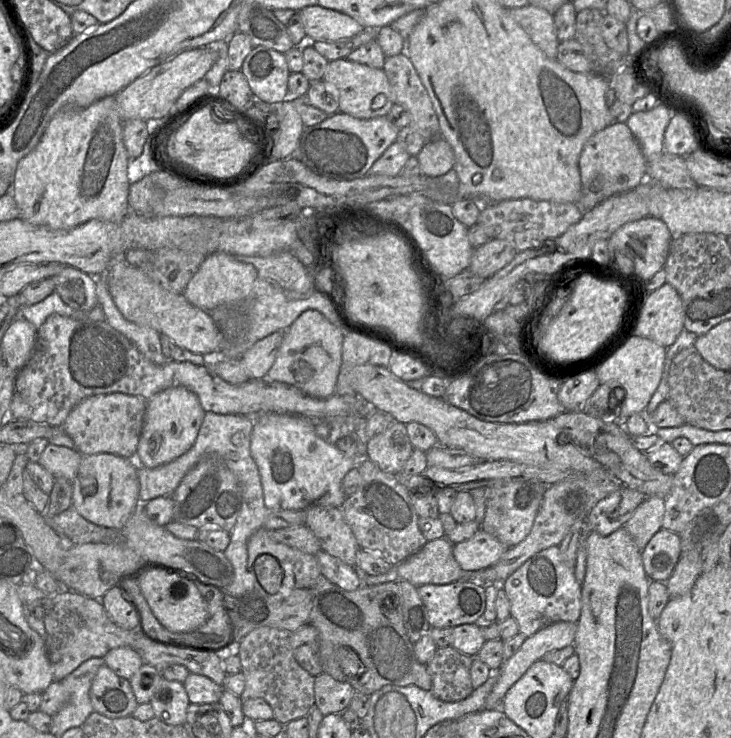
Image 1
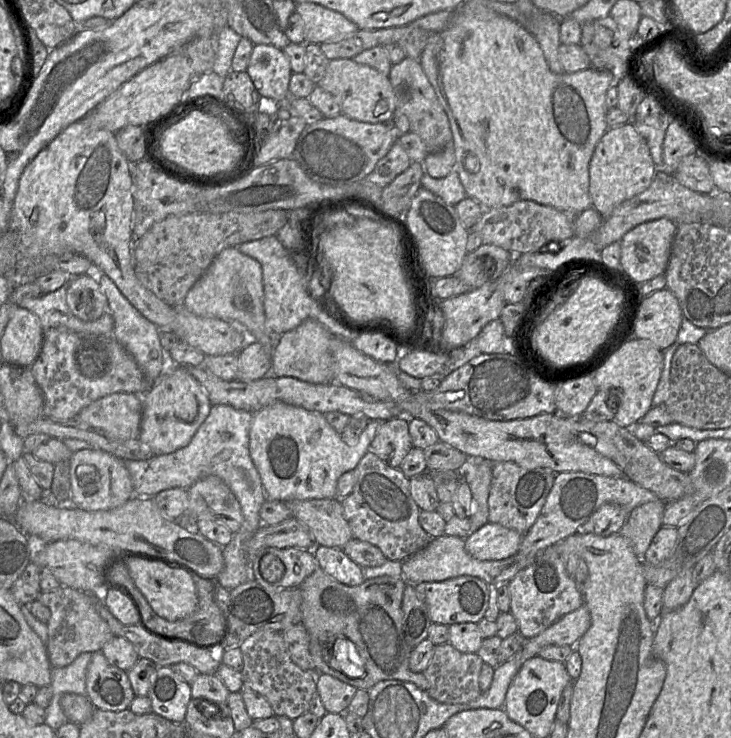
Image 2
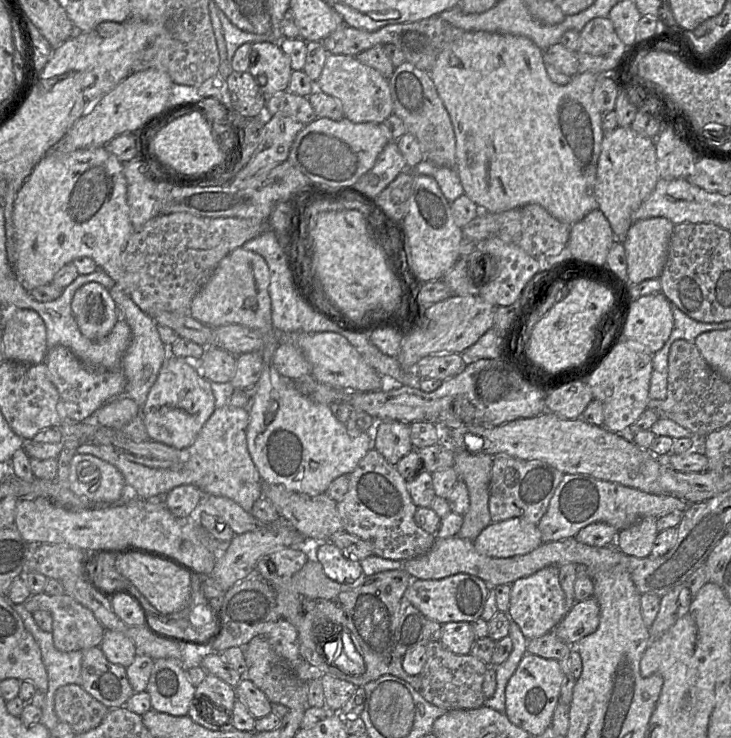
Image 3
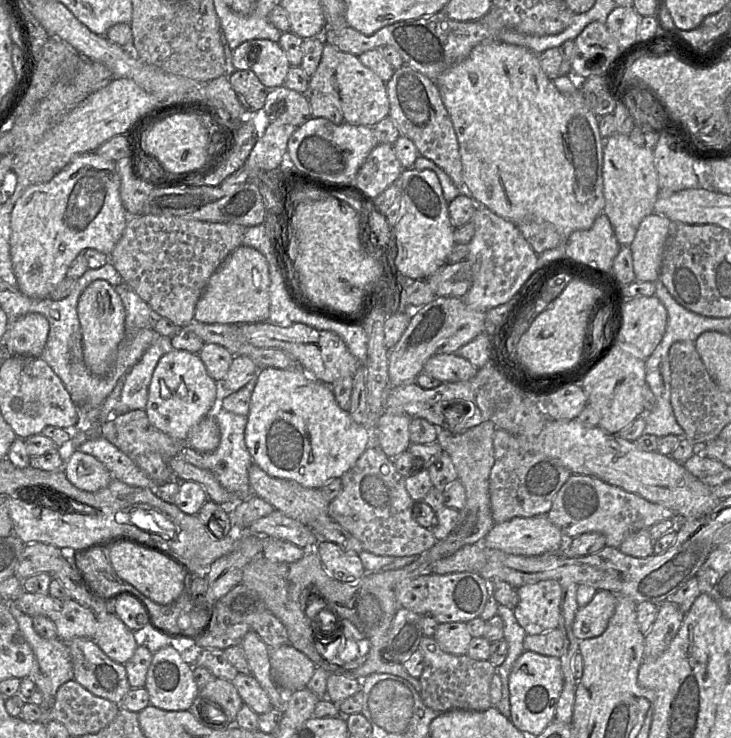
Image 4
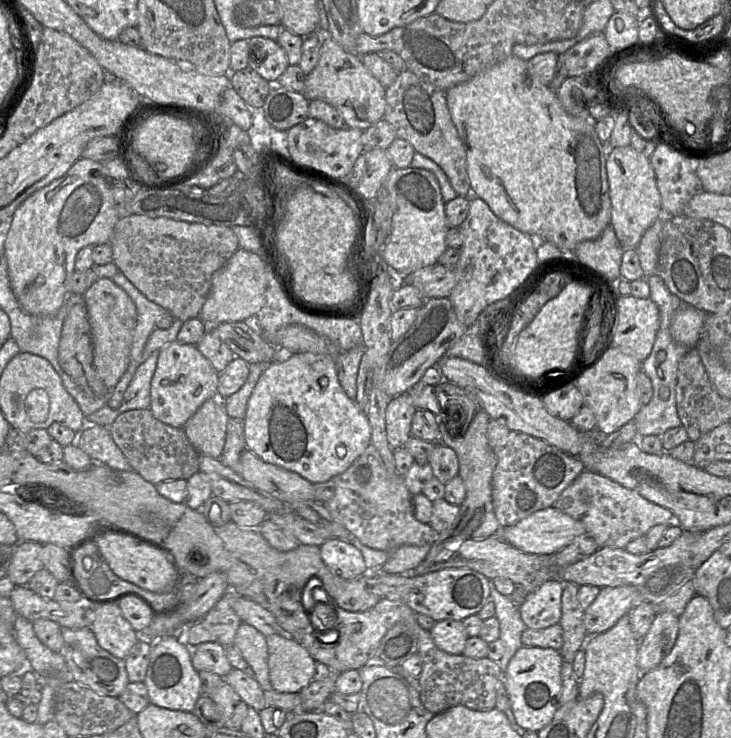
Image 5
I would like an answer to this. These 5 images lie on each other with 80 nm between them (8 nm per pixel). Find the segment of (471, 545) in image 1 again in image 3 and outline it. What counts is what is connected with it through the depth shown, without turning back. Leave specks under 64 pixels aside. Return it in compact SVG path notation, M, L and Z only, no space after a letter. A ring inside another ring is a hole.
M520 518L491 522L473 540L478 552L490 557L508 558L524 555L543 544L536 524Z

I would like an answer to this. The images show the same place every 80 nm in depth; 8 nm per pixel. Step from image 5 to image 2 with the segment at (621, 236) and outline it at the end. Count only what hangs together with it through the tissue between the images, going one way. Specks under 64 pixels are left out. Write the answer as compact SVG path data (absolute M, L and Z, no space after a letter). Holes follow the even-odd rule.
M632 121L615 128L608 128L598 141L589 163L591 207L596 209L602 218L607 218L616 206L644 191L650 185L657 170L645 139L637 132Z

